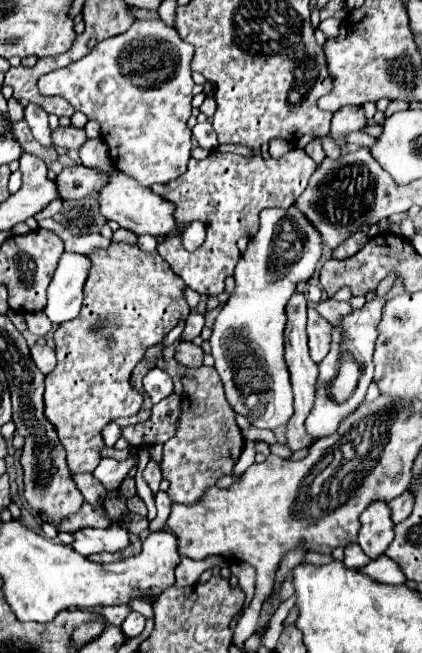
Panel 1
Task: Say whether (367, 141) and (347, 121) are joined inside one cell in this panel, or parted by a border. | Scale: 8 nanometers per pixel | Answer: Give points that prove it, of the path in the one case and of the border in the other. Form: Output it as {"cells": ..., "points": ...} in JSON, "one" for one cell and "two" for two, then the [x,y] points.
{"cells":"two","points":[[349,144],[346,139],[349,136],[349,133],[363,131]]}

